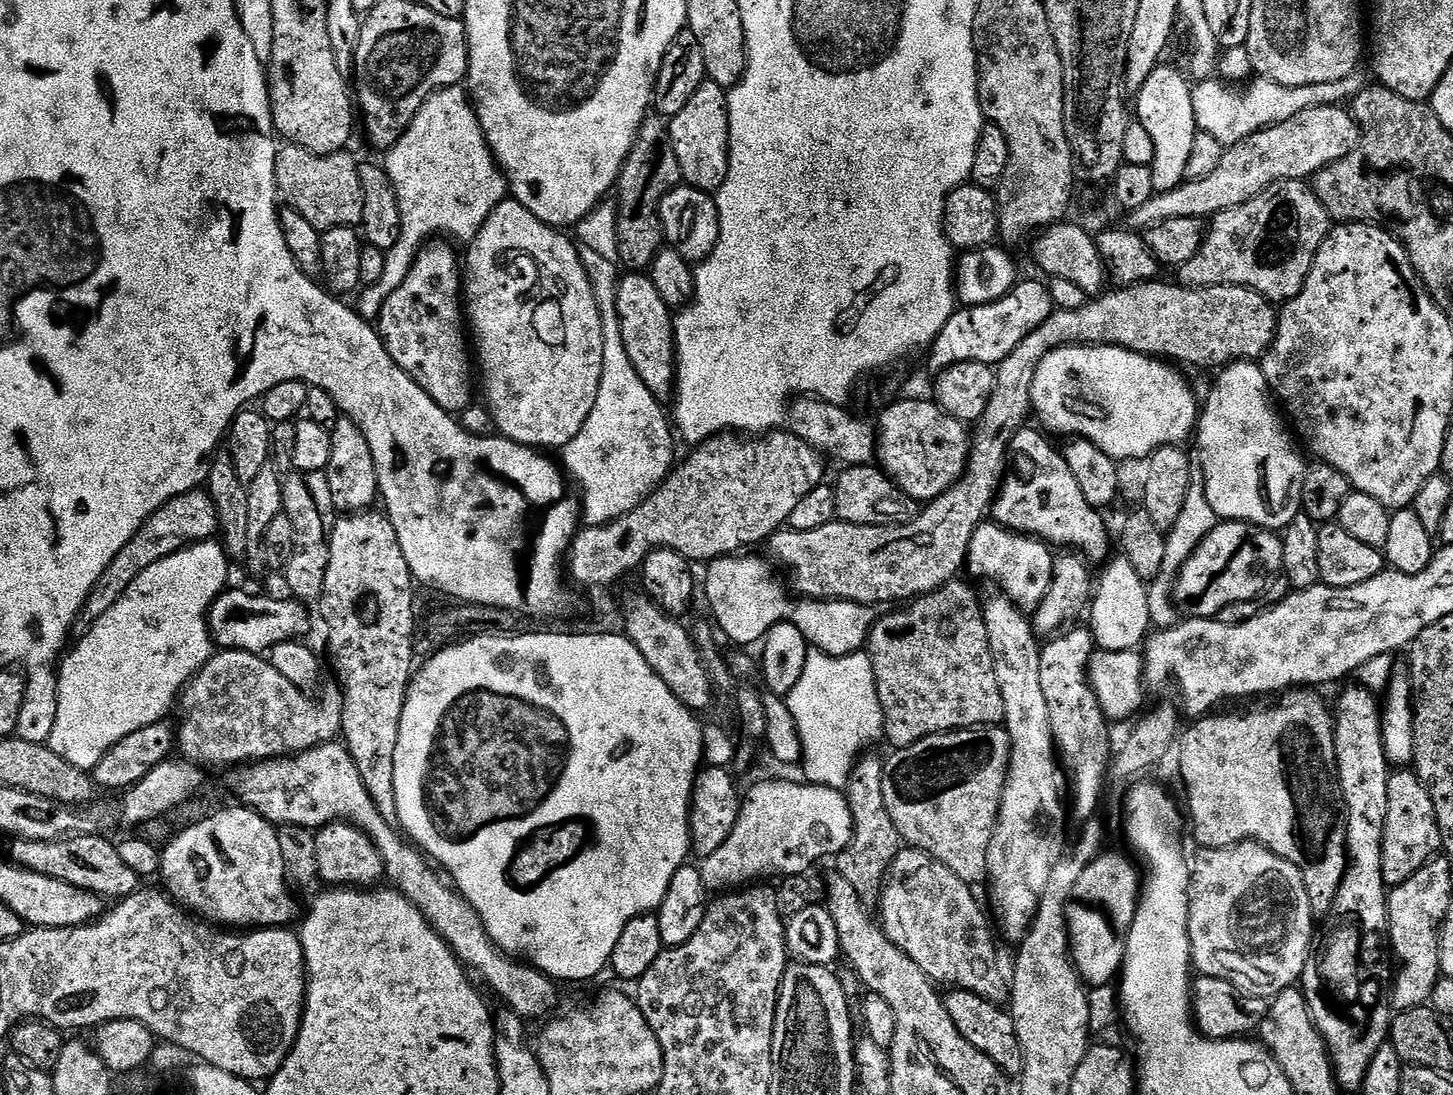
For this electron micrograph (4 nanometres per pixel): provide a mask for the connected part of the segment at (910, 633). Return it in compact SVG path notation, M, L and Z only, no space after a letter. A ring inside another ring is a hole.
M957 578L944 584L938 590L927 592L904 608L901 612L892 612L889 616L881 615L879 620L869 630L866 651L872 660L872 669L876 679L876 693L882 706L884 715L883 739L889 740L893 749L909 748L927 736L936 736L939 732L955 732L962 728L983 728L985 726L1000 726L1004 722L1004 707L1002 706L1002 690L998 690L998 678L994 678L994 658L990 650L990 638L986 634L986 622L984 621L984 609L981 597L976 597L976 592L968 584L963 584L963 579Z

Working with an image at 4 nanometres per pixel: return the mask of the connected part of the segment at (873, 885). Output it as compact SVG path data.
M865 755L857 759L852 778L846 789L850 814L853 815L853 838L835 861L835 871L858 890L865 904L872 906L880 899L881 891L892 871L894 858L902 850L902 841L890 814L886 810L886 798L882 790L884 760Z

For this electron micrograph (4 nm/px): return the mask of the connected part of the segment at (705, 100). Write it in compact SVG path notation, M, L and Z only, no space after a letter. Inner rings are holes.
M705 79L704 84L698 86L694 98L686 102L686 107L678 110L678 114L671 117L668 133L674 146L674 154L678 158L683 183L706 193L719 192L722 182L726 182L728 177L730 162L728 92L722 86L715 84L713 80Z

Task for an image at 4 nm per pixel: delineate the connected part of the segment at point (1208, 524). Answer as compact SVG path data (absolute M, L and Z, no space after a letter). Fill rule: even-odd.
M1193 477L1190 491L1186 494L1182 511L1178 514L1178 521L1174 524L1167 535L1165 561L1162 562L1158 578L1151 581L1147 587L1147 606L1150 609L1151 625L1158 630L1172 628L1179 623L1180 613L1172 601L1173 586L1176 584L1177 576L1182 566L1189 560L1190 554L1194 552L1198 545L1204 540L1206 534L1210 533L1220 523L1219 516L1206 498L1205 484L1201 477Z

